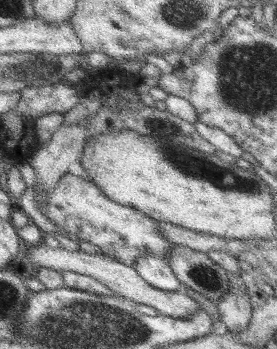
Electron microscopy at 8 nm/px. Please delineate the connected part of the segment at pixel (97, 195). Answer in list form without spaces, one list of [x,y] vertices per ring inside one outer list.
[[[66,174],[54,190],[42,190],[35,181],[35,198],[39,208],[50,222],[69,233],[75,234],[80,241],[100,247],[103,255],[135,266],[139,258],[152,254],[157,258],[168,259],[175,244],[159,230],[159,224],[144,212],[111,200],[94,182],[74,174]]]

